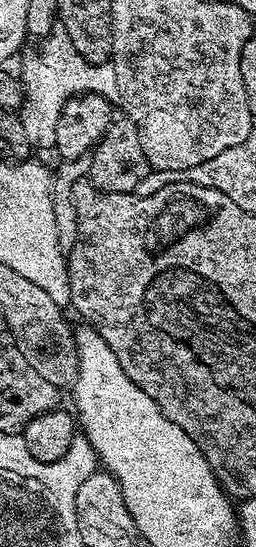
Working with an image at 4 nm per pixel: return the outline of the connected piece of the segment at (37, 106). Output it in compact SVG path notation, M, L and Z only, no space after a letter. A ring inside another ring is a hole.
M62 28L53 29L47 38L18 69L20 85L24 88L24 104L18 113L22 120L22 128L26 128L26 140L37 151L51 151L56 144L58 132L58 116L62 116L62 108L66 100L76 94L100 94L109 100L118 99L118 79L114 77L111 61L88 62L70 44L70 36Z

